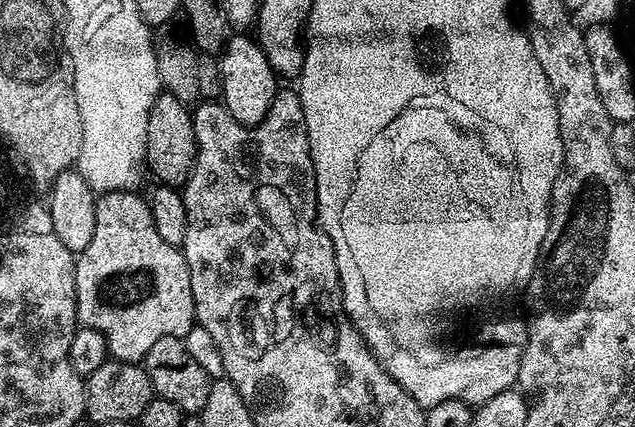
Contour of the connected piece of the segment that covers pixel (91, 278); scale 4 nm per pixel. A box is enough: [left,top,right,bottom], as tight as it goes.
[75,190,195,364]

